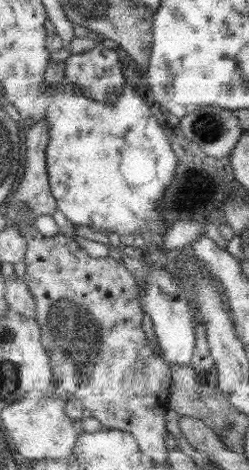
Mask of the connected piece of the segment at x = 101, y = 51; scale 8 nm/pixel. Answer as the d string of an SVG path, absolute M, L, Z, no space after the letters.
M100 42L93 49L71 54L66 64L66 77L84 96L103 102L123 91L125 77L121 69L122 53Z

